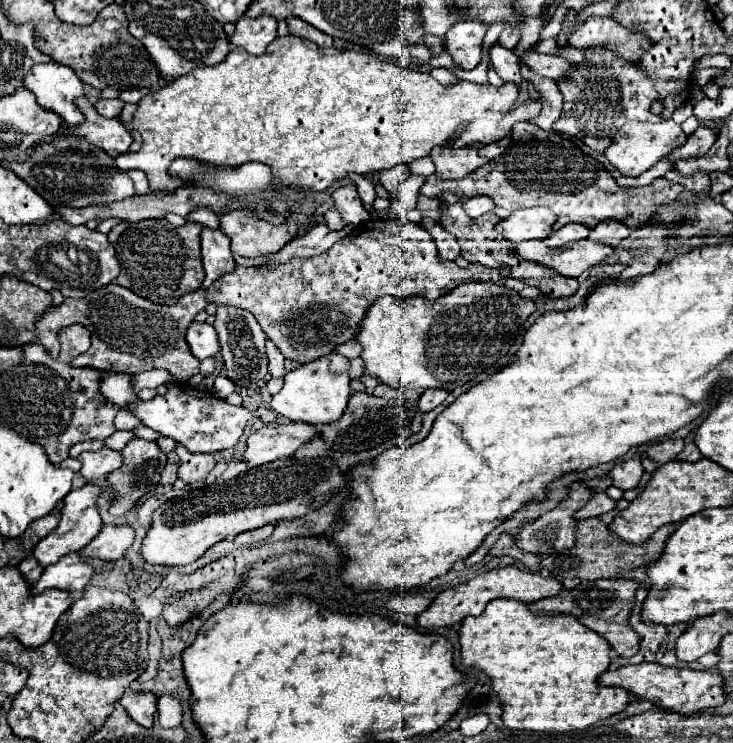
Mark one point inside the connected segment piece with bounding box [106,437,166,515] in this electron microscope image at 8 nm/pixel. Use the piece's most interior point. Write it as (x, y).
(143, 461)

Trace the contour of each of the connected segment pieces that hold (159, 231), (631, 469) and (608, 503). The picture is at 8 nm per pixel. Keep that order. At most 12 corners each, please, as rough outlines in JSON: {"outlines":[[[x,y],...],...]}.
{"outlines":[[[132,223],[116,283],[174,305],[200,289],[200,223]],[[626,459],[610,471],[614,487],[634,489],[644,469],[640,459]],[[606,493],[594,497],[576,513],[576,519],[600,517],[616,507]]]}

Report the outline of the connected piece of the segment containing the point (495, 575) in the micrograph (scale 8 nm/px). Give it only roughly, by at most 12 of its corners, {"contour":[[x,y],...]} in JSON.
{"contour":[[500,567],[442,591],[418,625],[428,631],[482,615],[492,599],[534,603],[560,581]]}

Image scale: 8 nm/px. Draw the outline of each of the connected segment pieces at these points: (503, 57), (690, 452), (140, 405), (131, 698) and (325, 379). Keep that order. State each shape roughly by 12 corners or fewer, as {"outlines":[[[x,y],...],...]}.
{"outlines":[[[502,45],[490,49],[494,71],[514,85],[522,85],[520,61]],[[686,443],[680,461],[698,461],[702,459],[698,447],[694,443]],[[172,385],[126,405],[192,453],[234,447],[252,413]],[[130,693],[120,699],[128,715],[152,727],[154,693]],[[346,357],[286,373],[272,409],[290,421],[340,419],[352,393]]]}

